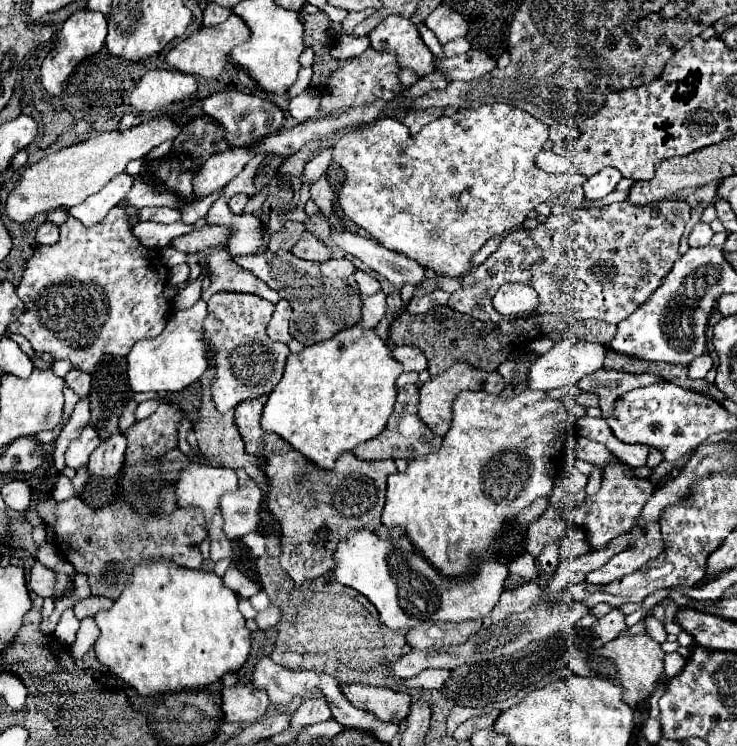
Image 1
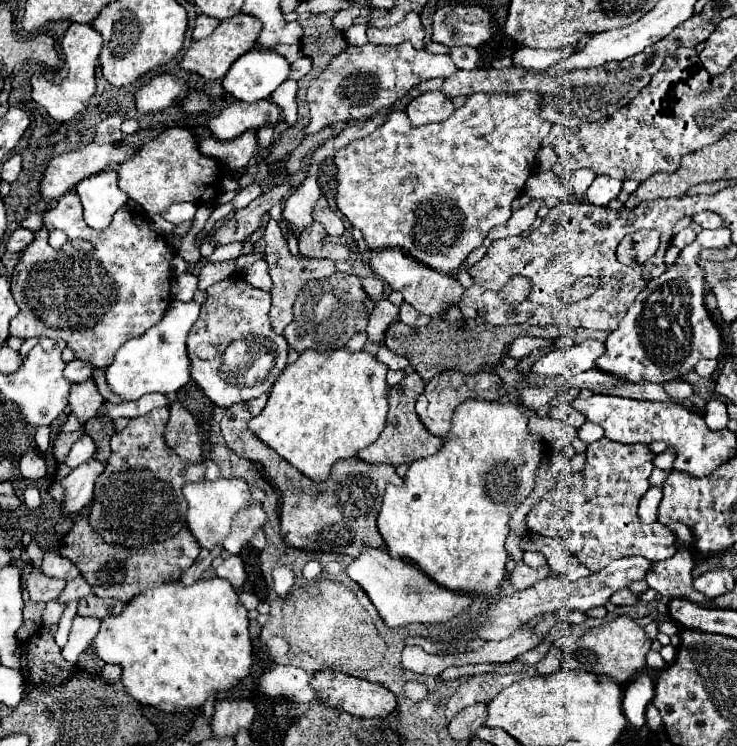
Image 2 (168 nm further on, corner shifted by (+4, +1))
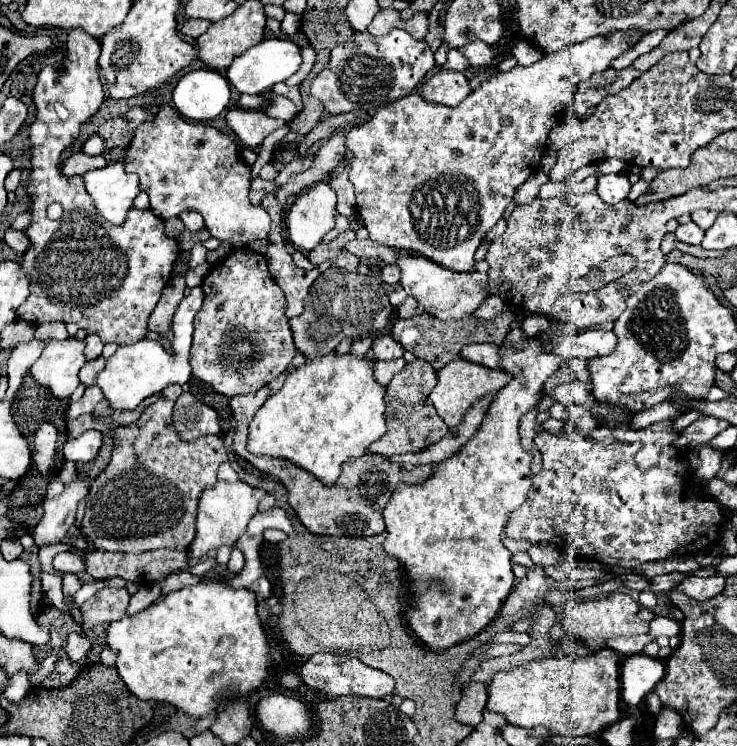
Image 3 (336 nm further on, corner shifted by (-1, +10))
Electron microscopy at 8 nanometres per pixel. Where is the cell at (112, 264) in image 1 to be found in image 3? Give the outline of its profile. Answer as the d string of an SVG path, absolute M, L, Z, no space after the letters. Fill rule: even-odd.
M82 29L70 31L64 59L56 67L44 67L40 71L38 83L32 93L32 101L36 105L36 121L30 125L32 173L26 187L28 195L32 197L32 221L24 231L32 245L22 255L22 269L30 275L30 297L18 307L18 317L34 325L52 321L76 323L88 333L98 333L104 343L116 341L120 345L130 345L144 339L144 335L148 333L146 321L158 305L162 289L170 281L172 265L180 249L176 239L164 233L164 221L156 217L150 209L130 209L126 223L120 227L104 221L96 213L96 207L92 205L92 199L84 189L82 177L64 177L64 173L60 171L62 151L76 141L76 137L80 135L80 127L98 113L104 101L98 55L100 43L94 37L88 37L88 33L84 33ZM50 203L60 203L64 209L64 215L58 221L52 221L46 215Z

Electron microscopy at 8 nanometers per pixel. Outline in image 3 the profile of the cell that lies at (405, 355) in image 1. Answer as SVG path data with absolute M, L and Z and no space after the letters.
M378 335L372 343L372 351L374 351L374 357L380 361L390 361L390 359L402 357L404 353L404 349L390 335Z

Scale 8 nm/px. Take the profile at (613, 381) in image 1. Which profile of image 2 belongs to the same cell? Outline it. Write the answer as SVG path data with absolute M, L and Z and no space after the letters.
M683 380L665 382L665 384L663 384L663 390L665 390L671 398L675 398L675 400L685 400L685 398L689 398L689 396L693 394L693 388L691 388L687 382L683 382Z

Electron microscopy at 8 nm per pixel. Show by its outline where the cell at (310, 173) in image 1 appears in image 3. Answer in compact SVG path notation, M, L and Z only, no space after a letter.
M324 181L312 185L288 213L290 241L302 253L310 253L336 225L336 195Z

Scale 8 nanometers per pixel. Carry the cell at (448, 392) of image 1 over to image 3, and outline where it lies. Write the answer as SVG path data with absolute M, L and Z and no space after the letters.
M454 359L454 361L450 361L448 365L444 365L438 371L438 385L430 393L430 401L434 403L438 415L446 421L446 425L448 427L456 427L456 425L462 423L464 413L472 407L474 401L480 401L488 393L496 393L510 379L512 379L512 375L502 371L502 369L488 369L488 367L470 363L466 359Z

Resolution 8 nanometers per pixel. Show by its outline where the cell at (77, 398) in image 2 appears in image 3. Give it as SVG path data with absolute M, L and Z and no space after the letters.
M100 355L98 359L86 361L86 363L84 363L84 367L80 369L80 381L82 381L86 387L94 385L94 383L96 383L96 375L104 369L104 365L106 365L106 359L104 359L102 355Z

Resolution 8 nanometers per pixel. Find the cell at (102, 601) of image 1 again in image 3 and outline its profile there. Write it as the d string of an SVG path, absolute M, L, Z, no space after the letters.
M106 587L98 595L90 597L82 607L82 629L88 631L94 625L104 625L116 619L122 619L126 615L130 595L126 589L112 589Z

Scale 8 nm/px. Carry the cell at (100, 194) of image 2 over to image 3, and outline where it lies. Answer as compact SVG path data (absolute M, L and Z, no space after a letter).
M110 163L104 169L94 169L84 175L86 191L94 199L100 215L114 225L126 221L126 213L140 193L138 177L124 173L122 167L124 163Z

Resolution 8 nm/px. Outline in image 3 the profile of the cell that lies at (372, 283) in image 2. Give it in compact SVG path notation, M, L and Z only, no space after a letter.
M386 265L382 271L380 271L380 277L384 283L388 285L396 285L400 281L400 269L396 265Z

